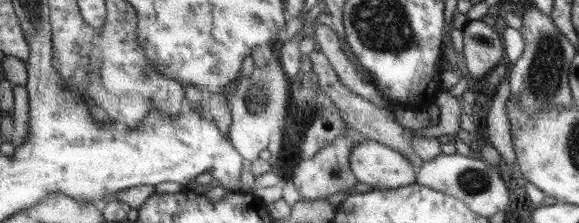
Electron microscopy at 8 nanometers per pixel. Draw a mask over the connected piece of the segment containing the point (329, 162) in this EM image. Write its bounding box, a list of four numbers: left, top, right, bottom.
[294,127,358,200]

